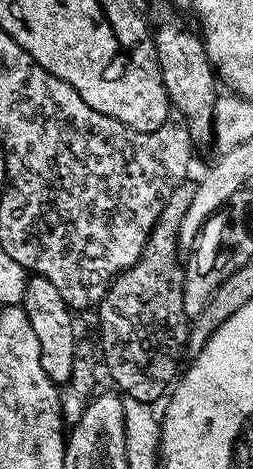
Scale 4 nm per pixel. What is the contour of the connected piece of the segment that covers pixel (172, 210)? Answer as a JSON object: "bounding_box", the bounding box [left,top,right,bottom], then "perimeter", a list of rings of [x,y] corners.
{"bounding_box":[97,178,197,405],"perimeter":[[[191,178],[182,180],[177,190],[169,194],[153,230],[147,235],[141,258],[132,268],[126,268],[120,276],[115,277],[111,287],[104,294],[103,301],[97,306],[99,340],[103,343],[103,360],[107,363],[107,372],[111,375],[112,382],[116,384],[114,387],[123,396],[133,398],[137,402],[154,405],[155,400],[162,401],[176,383],[181,365],[184,363],[183,356],[185,357],[187,352],[189,319],[185,314],[182,297],[185,268],[181,260],[179,264],[179,255],[181,255],[179,235],[181,222],[185,219],[189,205],[193,203],[193,194],[197,194],[197,183]]]}

